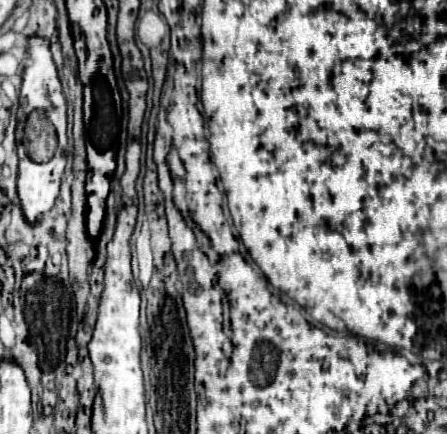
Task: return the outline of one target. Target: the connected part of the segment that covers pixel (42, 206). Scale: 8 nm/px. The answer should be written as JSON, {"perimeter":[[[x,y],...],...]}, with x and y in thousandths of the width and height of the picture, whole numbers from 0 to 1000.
{"perimeter":[[[43,343],[43,408],[38,408],[38,449],[47,459],[51,500],[65,518],[78,518],[83,505],[105,491],[128,449],[145,394],[145,353],[128,343],[123,362],[110,376],[78,376],[60,362],[56,343]]]}

